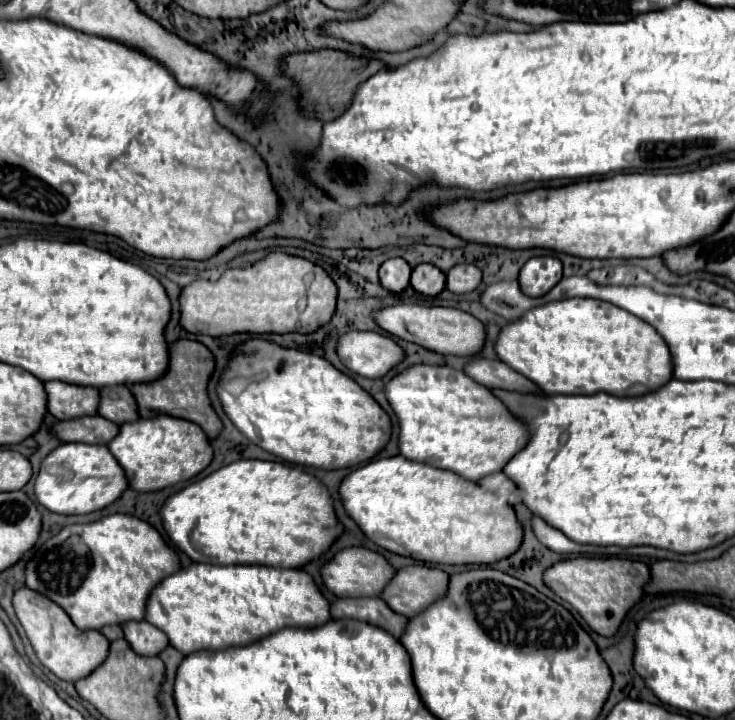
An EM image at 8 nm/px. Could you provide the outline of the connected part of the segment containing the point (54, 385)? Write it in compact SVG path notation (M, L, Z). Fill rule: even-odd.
M46 382L48 410L58 420L96 416L100 404L100 390L90 386L74 386L64 382Z

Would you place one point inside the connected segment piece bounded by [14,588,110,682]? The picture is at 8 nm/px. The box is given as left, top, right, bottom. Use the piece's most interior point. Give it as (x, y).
(71, 653)

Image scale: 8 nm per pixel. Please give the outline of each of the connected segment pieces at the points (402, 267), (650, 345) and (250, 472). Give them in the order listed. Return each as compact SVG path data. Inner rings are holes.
M392 258L380 266L380 284L394 294L400 294L410 286L410 274L412 268L402 258Z
M574 298L550 302L546 306L528 310L518 322L508 324L496 342L496 352L502 362L536 382L546 394L596 394L608 392L612 396L640 396L660 390L672 380L672 354L664 338L638 316L616 308L610 302L592 298Z
M240 460L228 464L200 482L186 486L182 492L168 498L162 508L162 522L176 546L194 562L218 566L258 564L272 568L300 568L328 552L344 532L344 526L336 518L334 500L316 476L282 462L262 460Z

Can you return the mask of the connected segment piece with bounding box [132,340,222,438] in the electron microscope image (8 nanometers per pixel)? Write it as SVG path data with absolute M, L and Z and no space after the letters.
M194 340L176 342L174 346L170 346L170 368L168 368L168 372L156 382L132 386L132 394L138 400L138 408L148 410L148 412L158 412L158 414L168 414L168 416L192 420L192 422L200 424L202 430L210 438L218 438L222 432L222 420L214 412L212 402L206 394L208 392L208 380L214 372L214 366L216 366L214 356L210 354L210 350L204 344L194 342Z

